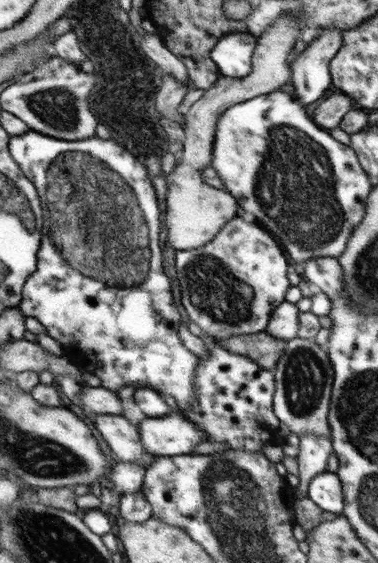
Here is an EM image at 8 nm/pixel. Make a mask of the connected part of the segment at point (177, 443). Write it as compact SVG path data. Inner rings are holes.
M178 412L157 418L145 417L136 427L144 452L153 458L191 454L194 446L205 441L206 435L199 425L185 420Z

